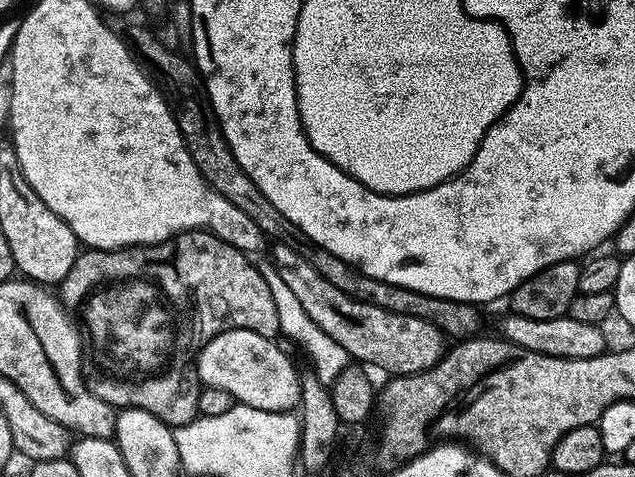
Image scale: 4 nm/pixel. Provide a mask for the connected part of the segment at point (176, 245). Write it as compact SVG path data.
M185 230L167 242L157 242L152 246L125 246L122 250L84 249L75 259L73 268L69 268L69 272L63 277L62 282L58 283L57 297L63 309L74 315L81 326L81 321L83 321L85 346L89 351L89 361L85 366L89 392L93 392L93 396L105 400L105 404L116 408L153 412L153 416L157 416L172 428L184 426L200 417L199 391L201 383L198 360L200 352L209 344L209 340L213 340L218 334L224 334L227 330L252 330L269 339L274 339L280 333L276 305L273 304L272 293L269 292L269 286L265 284L265 278L261 276L261 272L249 262L243 251L233 248L233 244L221 240L210 230Z

